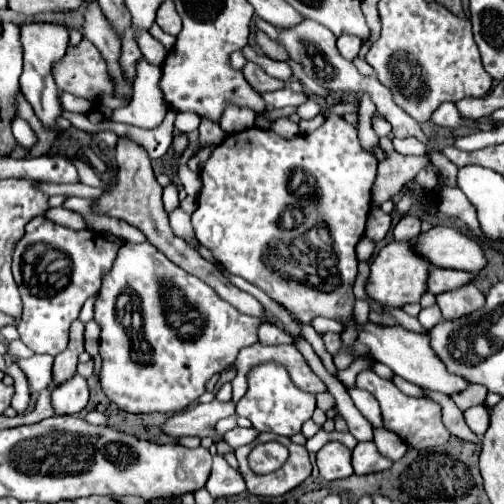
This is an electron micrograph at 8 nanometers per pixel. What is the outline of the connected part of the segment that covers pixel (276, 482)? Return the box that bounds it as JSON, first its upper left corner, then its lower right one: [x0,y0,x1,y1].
[236,434,312,496]

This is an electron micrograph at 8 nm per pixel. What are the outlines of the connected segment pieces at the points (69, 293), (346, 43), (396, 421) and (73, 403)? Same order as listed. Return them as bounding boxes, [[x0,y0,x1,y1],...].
[[12,216,118,356],[338,34,362,60],[356,372,450,450],[52,374,90,414]]

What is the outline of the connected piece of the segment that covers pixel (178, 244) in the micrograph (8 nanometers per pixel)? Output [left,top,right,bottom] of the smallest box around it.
[94,138,264,320]

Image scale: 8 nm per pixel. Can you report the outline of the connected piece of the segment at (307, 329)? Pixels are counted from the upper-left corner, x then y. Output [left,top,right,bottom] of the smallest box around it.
[289,312,336,374]

